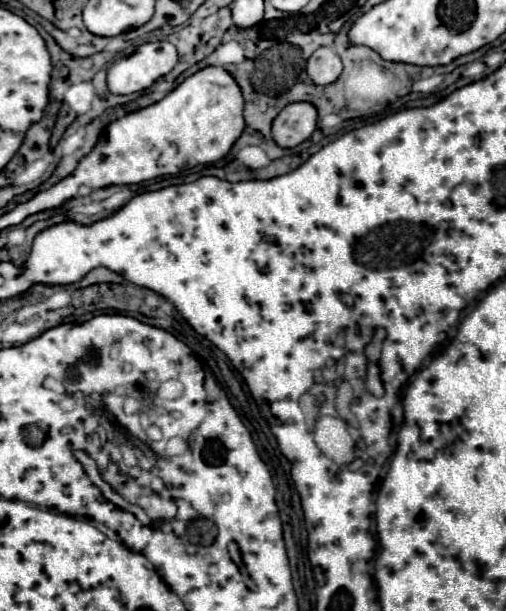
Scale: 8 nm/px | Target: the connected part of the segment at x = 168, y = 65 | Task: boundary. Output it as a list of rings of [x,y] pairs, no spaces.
[[[170,42],[142,44],[134,54],[108,68],[108,90],[112,94],[132,94],[150,88],[178,62],[178,52]]]

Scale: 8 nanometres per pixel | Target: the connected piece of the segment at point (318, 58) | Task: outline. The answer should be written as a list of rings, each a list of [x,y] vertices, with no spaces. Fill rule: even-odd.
[[[320,46],[310,58],[306,66],[308,76],[314,80],[314,84],[326,86],[334,82],[342,74],[342,60],[334,52],[332,46]]]

